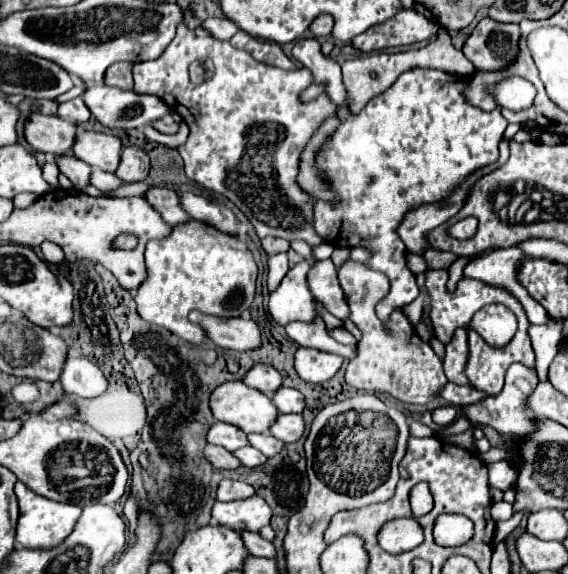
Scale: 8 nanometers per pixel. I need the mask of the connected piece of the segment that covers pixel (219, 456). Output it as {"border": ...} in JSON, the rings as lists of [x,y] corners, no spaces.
{"border":[[[206,445],[204,455],[208,457],[208,461],[216,467],[216,469],[238,469],[242,463],[226,449],[220,449],[216,445]]]}

